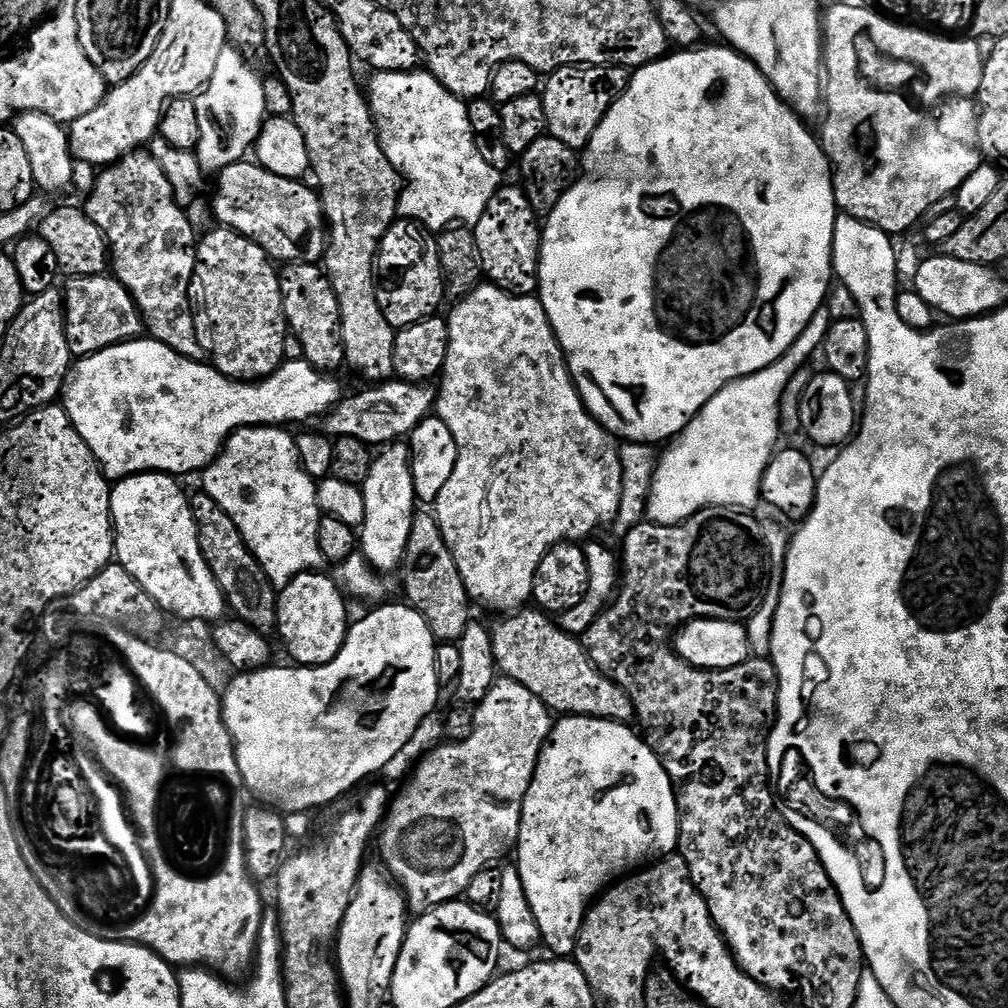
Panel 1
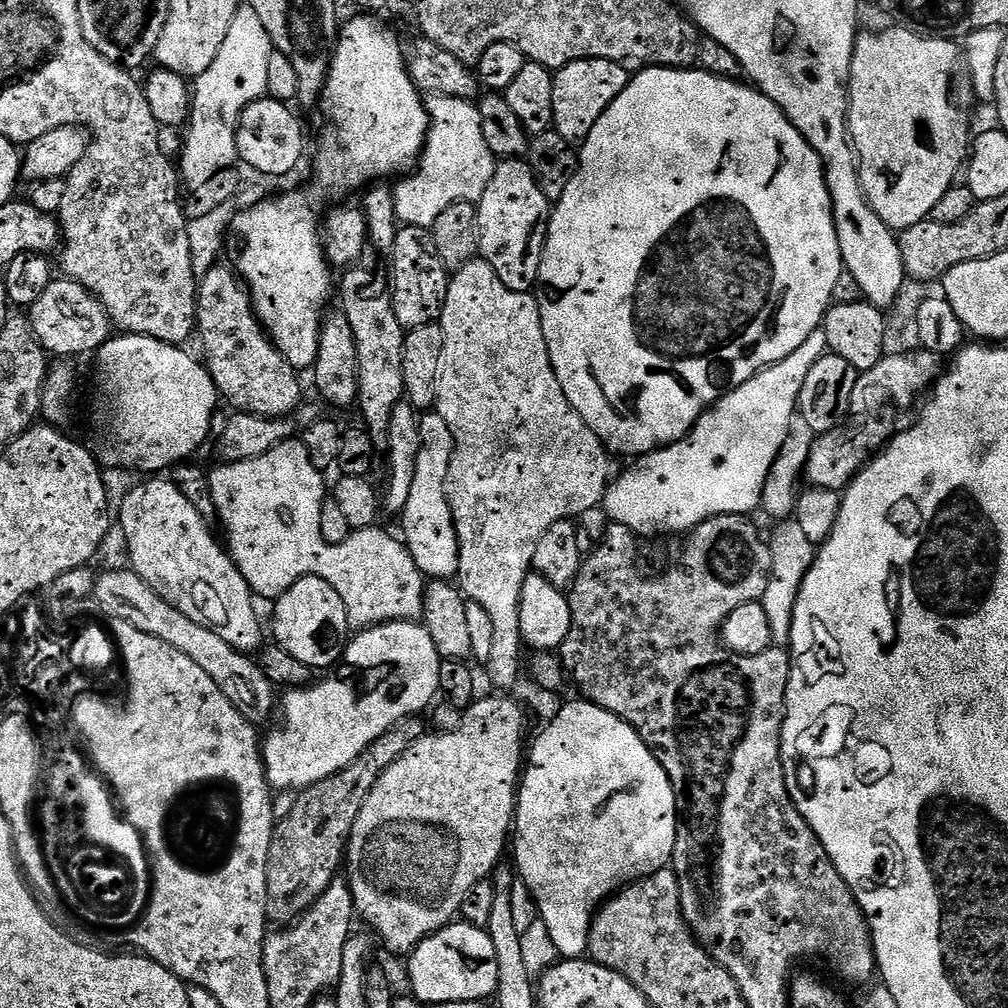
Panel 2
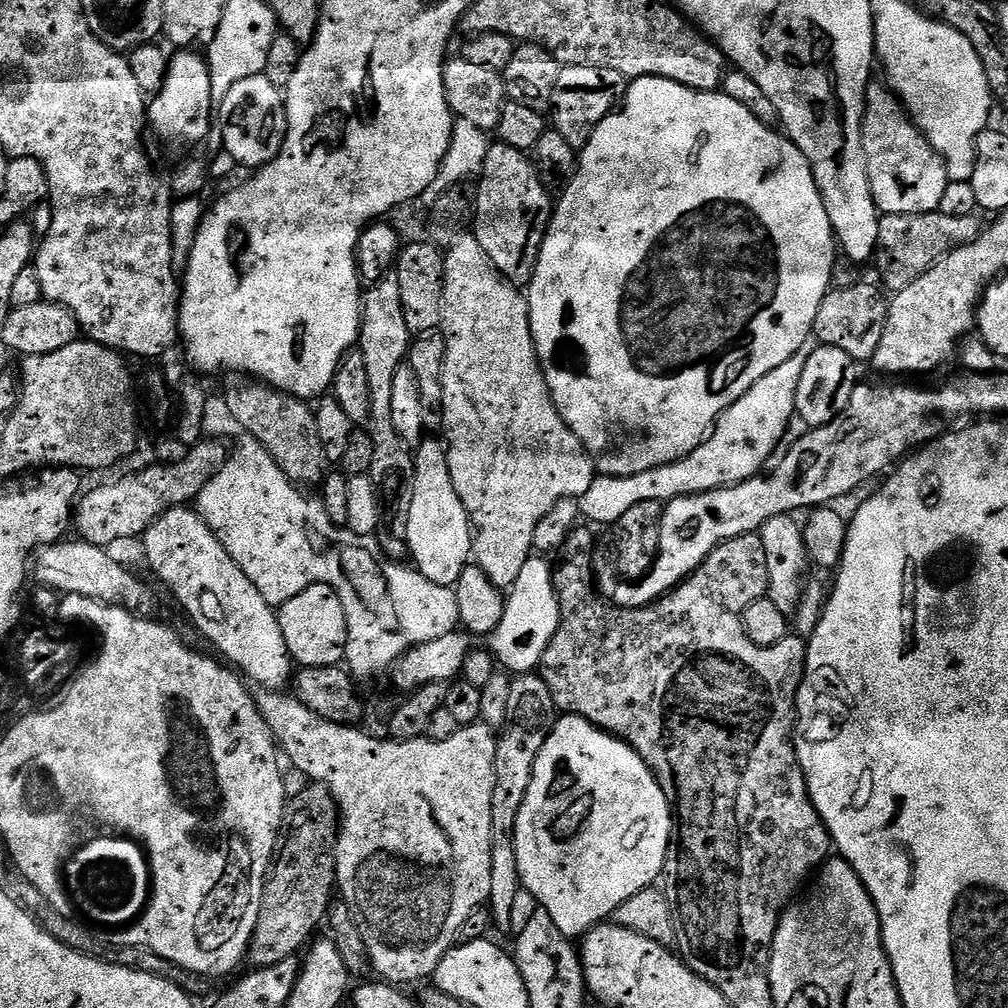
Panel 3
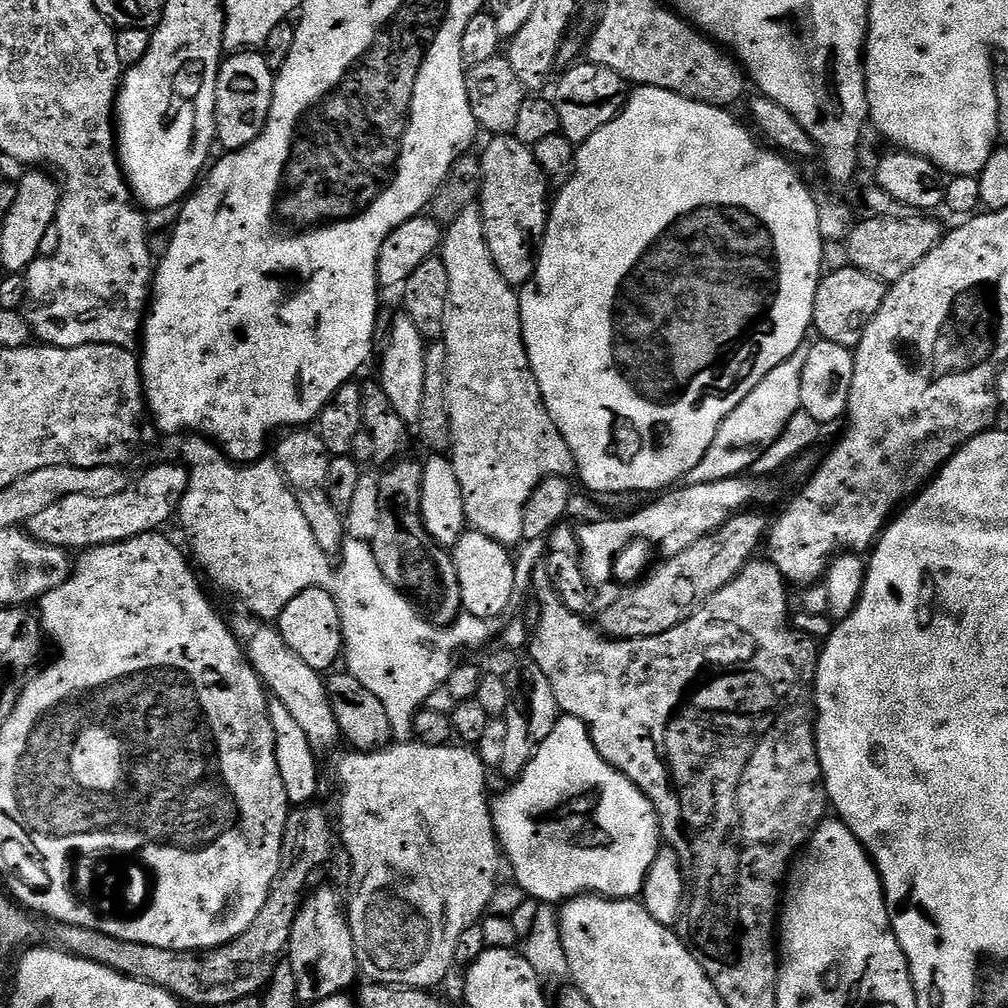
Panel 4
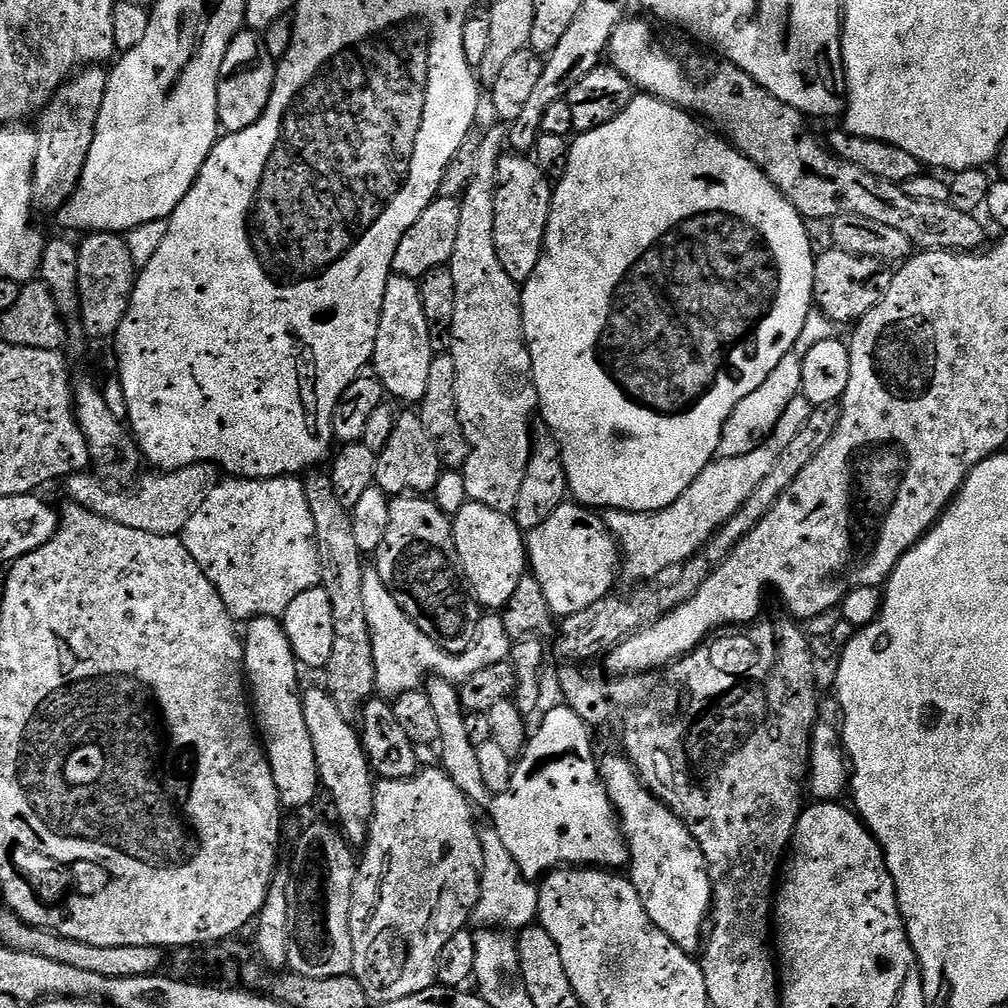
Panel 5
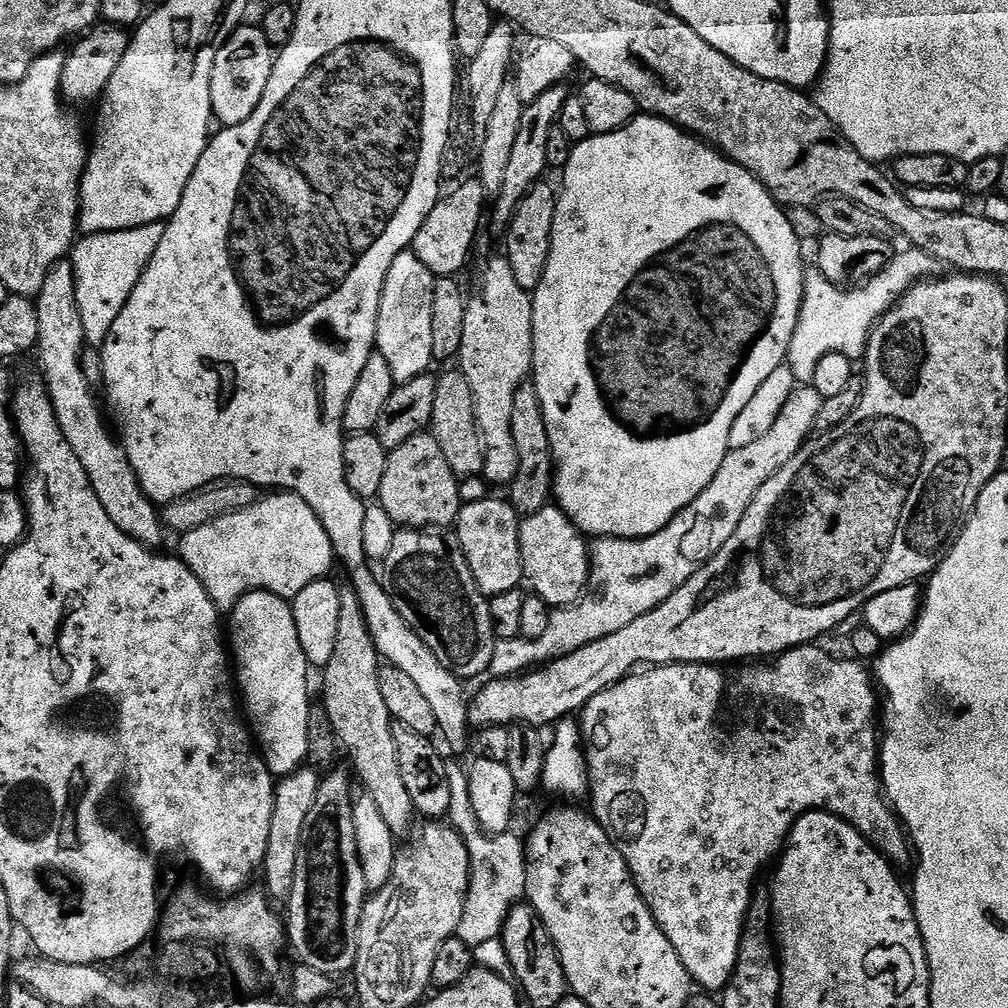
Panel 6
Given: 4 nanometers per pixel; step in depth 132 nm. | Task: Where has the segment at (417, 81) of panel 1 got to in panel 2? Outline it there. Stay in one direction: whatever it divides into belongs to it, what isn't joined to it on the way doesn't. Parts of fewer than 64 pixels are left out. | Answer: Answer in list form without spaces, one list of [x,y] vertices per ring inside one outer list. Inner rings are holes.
[[[434,96],[427,101],[426,107],[428,141],[414,171],[408,174],[413,176],[400,178],[405,180],[394,184],[394,195],[396,218],[401,225],[431,229],[442,210],[450,210],[455,204],[479,202],[486,186],[490,186],[498,160],[492,155],[490,146],[486,146],[486,138],[482,138],[482,118],[473,101]]]

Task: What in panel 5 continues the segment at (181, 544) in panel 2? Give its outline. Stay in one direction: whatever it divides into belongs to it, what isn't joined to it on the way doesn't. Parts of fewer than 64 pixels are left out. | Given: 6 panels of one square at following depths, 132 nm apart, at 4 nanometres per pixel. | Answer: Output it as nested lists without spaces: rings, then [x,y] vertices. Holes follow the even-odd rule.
[[[327,688],[303,689],[302,714],[306,718],[306,730],[310,730],[310,742],[314,742],[314,758],[318,762],[318,774],[322,787],[330,792],[338,806],[338,827],[344,833],[353,849],[363,849],[368,841],[368,831],[374,814],[374,773],[368,765],[368,756],[360,741],[357,725],[342,718],[334,698],[330,698]]]

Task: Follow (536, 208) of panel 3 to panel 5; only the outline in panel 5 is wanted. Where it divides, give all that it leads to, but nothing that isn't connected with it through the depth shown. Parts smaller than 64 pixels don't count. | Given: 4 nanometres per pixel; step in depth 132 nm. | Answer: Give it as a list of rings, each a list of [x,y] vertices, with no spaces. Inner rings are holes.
[[[505,154],[500,157],[496,171],[494,246],[498,250],[498,262],[502,262],[502,270],[506,270],[517,286],[527,284],[544,256],[544,239],[552,213],[553,191],[553,181],[542,174],[535,159],[524,154]]]

